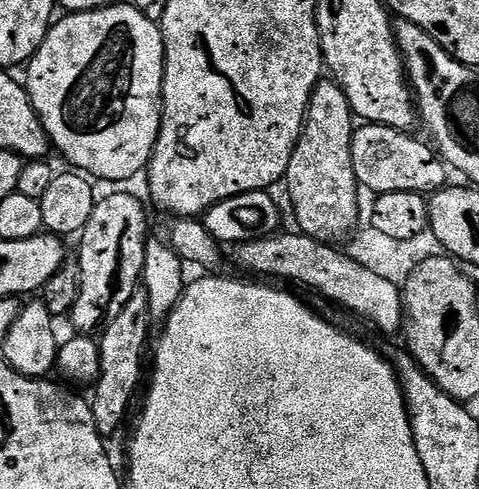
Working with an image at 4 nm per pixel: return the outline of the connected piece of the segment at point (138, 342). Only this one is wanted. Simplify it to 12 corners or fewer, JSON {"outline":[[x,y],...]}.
{"outline":[[138,289],[100,334],[90,398],[102,438],[121,427],[150,326]]}

